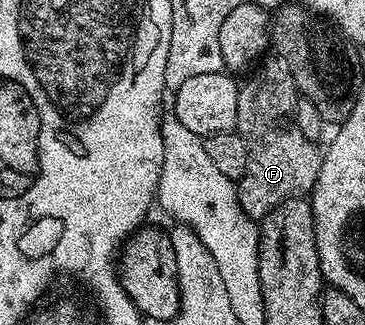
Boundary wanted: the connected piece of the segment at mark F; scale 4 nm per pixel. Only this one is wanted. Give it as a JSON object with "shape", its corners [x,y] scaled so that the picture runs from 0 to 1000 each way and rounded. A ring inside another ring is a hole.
{"shape":[[[732,175],[707,197],[707,212],[710,222],[655,271],[644,375],[644,403],[677,449],[677,535],[649,554],[655,628],[666,634],[666,652],[701,680],[718,677],[723,662],[734,662],[748,640],[786,612],[849,603],[885,492],[885,465],[871,452],[877,443],[836,422],[808,369],[811,329],[825,295],[808,268],[803,225],[792,225],[792,200],[770,178]]]}

